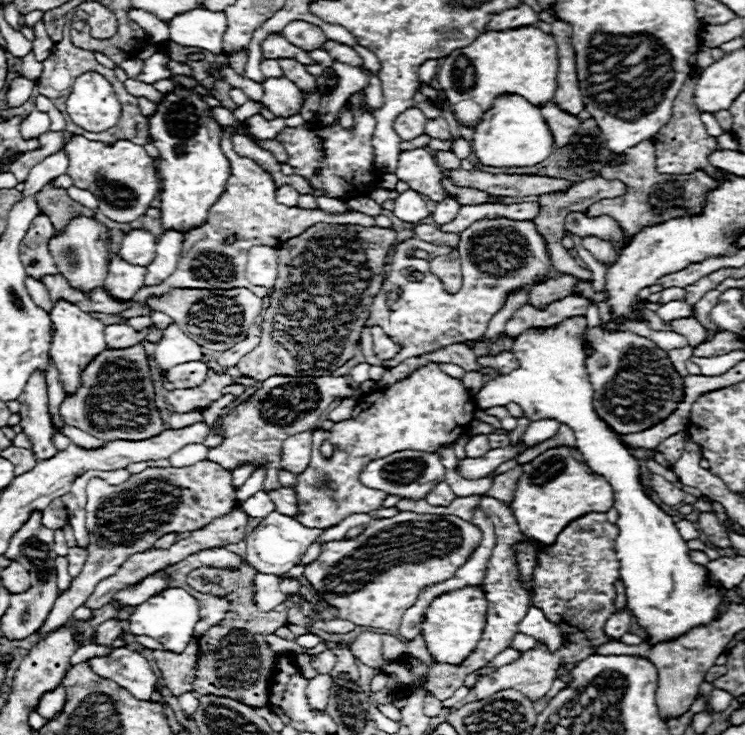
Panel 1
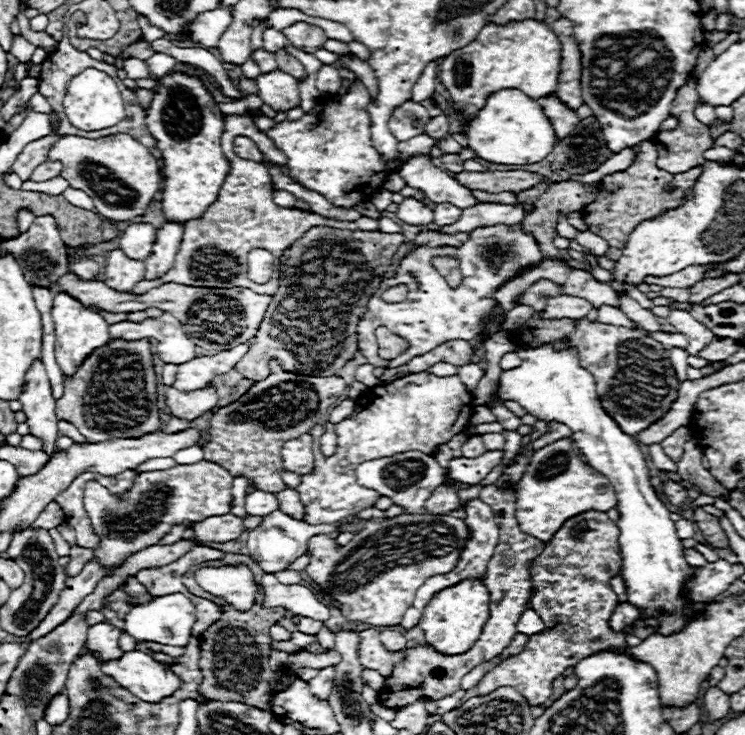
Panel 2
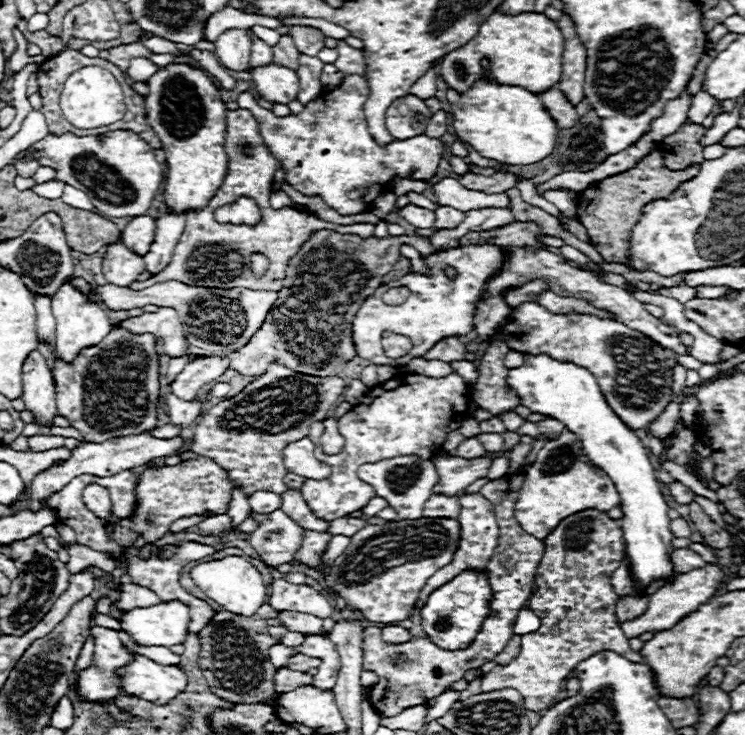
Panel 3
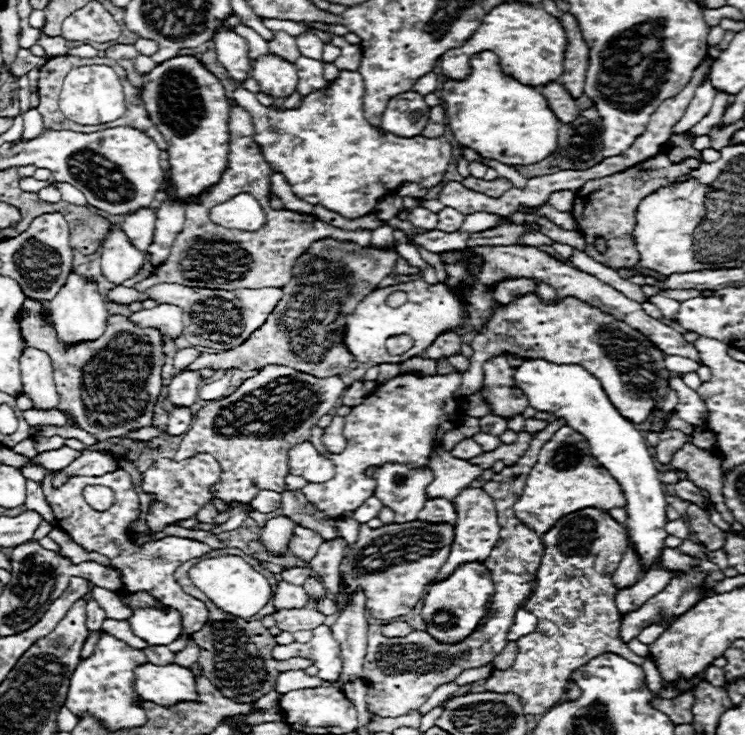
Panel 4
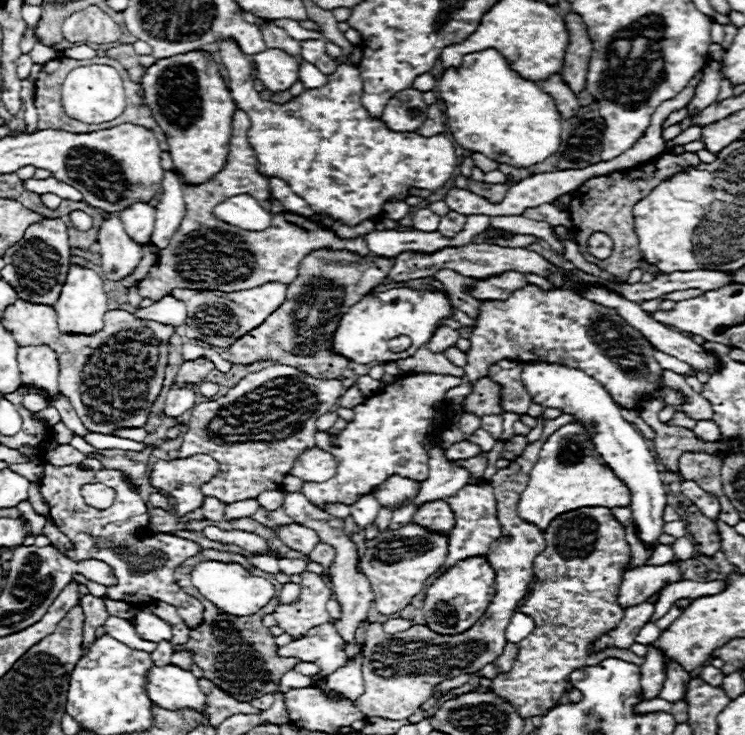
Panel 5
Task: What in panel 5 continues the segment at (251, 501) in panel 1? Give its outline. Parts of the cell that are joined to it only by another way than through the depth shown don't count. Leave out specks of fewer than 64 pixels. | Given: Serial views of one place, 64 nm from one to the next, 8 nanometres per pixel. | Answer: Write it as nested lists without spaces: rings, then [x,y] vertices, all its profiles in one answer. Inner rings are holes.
[[[264,490],[256,500],[258,500],[258,504],[260,504],[260,508],[264,508],[264,510],[276,510],[276,508],[280,508],[282,506],[282,500],[284,500],[284,490]]]

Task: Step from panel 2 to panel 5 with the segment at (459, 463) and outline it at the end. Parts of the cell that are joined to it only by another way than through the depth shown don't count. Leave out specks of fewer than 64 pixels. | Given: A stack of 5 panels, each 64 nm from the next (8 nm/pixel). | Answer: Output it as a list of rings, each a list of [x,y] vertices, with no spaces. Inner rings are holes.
[[[434,446],[430,450],[428,464],[430,464],[430,478],[422,482],[418,504],[426,504],[430,500],[448,500],[468,484],[470,472],[458,466],[456,462],[448,460],[442,448]]]

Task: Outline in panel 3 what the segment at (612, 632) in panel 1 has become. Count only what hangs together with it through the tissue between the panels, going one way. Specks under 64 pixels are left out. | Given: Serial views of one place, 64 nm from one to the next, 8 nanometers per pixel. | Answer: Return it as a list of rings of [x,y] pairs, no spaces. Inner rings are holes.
[[[626,596],[616,604],[616,620],[622,624],[626,620],[634,620],[646,612],[648,600],[644,596]]]

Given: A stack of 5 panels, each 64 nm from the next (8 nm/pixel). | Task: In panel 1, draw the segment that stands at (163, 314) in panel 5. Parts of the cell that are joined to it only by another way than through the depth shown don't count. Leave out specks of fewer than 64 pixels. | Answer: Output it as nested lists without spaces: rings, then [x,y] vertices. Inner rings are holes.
[[[112,324],[112,326],[106,326],[104,330],[104,340],[106,340],[106,348],[130,348],[138,342],[144,340],[148,330],[144,332],[136,332],[134,328],[130,328],[128,324]],[[176,324],[164,332],[164,340],[158,344],[158,355],[154,356],[153,359],[162,370],[168,370],[184,362],[206,360],[202,354],[202,346],[190,340]]]

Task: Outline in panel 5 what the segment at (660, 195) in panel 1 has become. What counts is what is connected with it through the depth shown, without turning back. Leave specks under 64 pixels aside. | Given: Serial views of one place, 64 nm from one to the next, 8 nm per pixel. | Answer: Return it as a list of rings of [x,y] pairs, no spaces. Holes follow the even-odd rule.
[[[686,152],[682,156],[660,154],[652,162],[640,164],[636,168],[624,170],[624,172],[614,172],[608,176],[590,178],[588,182],[584,182],[578,190],[572,192],[572,200],[570,200],[570,208],[568,208],[570,218],[572,218],[572,232],[576,236],[582,256],[588,262],[594,262],[600,268],[612,272],[620,280],[626,280],[628,274],[634,268],[638,268],[638,262],[642,260],[642,252],[638,248],[638,240],[636,240],[636,232],[634,232],[634,216],[632,216],[634,204],[640,202],[642,198],[646,198],[660,182],[672,178],[678,172],[684,172],[688,166],[698,166],[698,164],[700,164],[698,156],[690,154],[690,152]],[[594,232],[604,232],[614,242],[614,250],[606,260],[598,260],[586,250],[586,242]]]

